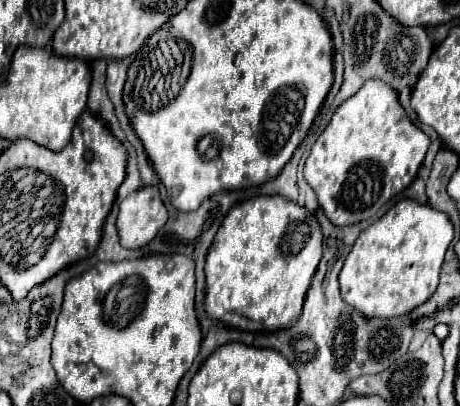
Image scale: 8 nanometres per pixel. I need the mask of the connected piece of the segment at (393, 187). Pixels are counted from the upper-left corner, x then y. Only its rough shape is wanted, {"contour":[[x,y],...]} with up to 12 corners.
{"contour":[[369,79],[305,161],[331,223],[373,217],[429,137]]}

